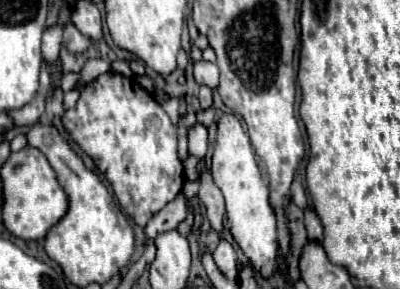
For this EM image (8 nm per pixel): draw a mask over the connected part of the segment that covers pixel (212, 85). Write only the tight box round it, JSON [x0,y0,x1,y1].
[195,61,219,89]

